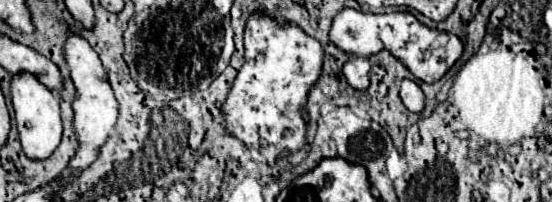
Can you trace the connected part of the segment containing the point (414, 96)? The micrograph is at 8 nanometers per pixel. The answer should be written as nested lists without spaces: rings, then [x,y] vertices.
[[[403,80],[399,94],[401,94],[401,100],[403,100],[403,104],[405,104],[407,110],[411,110],[411,112],[421,112],[423,110],[425,96],[423,96],[421,88],[415,82]]]

